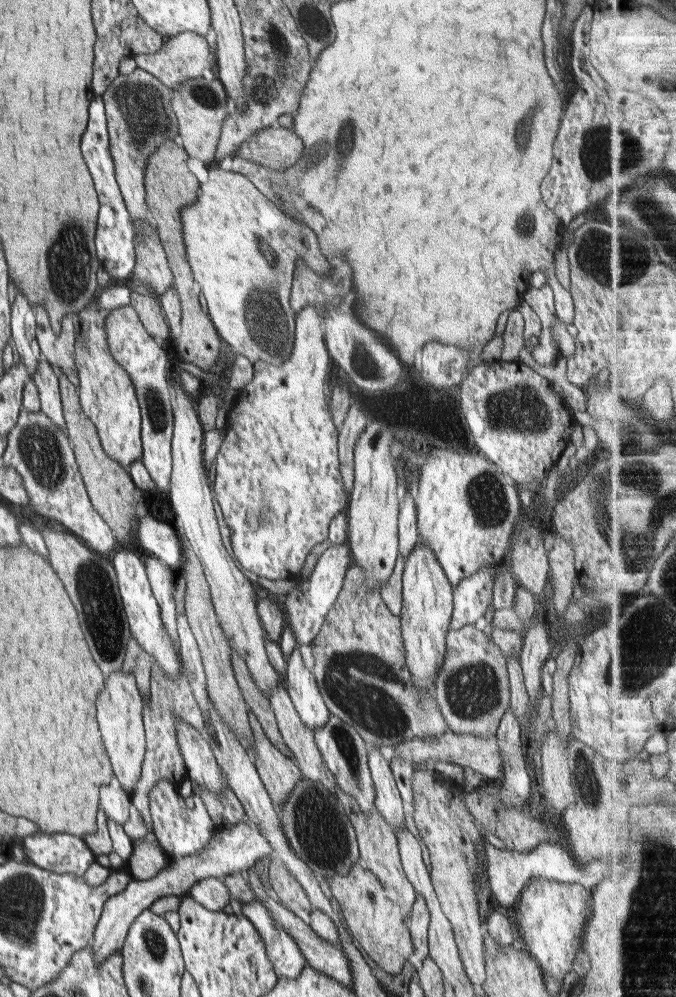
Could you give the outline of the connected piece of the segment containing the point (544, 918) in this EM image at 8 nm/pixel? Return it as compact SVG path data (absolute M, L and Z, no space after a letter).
M536 878L520 892L511 918L524 949L538 962L544 976L561 981L572 970L576 952L584 938L587 918L591 914L593 890L587 889L581 882L564 883Z

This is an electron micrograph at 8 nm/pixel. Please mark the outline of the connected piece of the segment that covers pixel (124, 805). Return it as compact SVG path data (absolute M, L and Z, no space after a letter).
M116 776L108 784L100 787L99 810L108 820L124 825L129 820L131 795L122 788Z

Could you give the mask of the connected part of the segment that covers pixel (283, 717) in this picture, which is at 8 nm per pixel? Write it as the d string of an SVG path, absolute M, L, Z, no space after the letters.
M284 680L278 682L278 688L270 690L268 700L273 708L273 713L275 714L276 722L284 740L284 744L290 748L290 752L292 752L292 756L294 756L292 759L301 770L303 776L305 778L310 778L310 780L316 780L316 782L320 782L320 784L324 784L324 786L336 796L336 779L332 772L328 770L328 766L324 764L324 758L322 758L322 754L320 754L320 750L318 750L314 738L314 731L310 730L310 728L302 722L300 714L296 712L294 704L292 704L292 698L290 698L288 692L286 692Z

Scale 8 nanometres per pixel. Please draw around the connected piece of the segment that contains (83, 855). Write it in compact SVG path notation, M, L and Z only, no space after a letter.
M36 832L23 838L23 854L31 865L56 874L76 874L83 877L96 860L84 840L70 834Z

